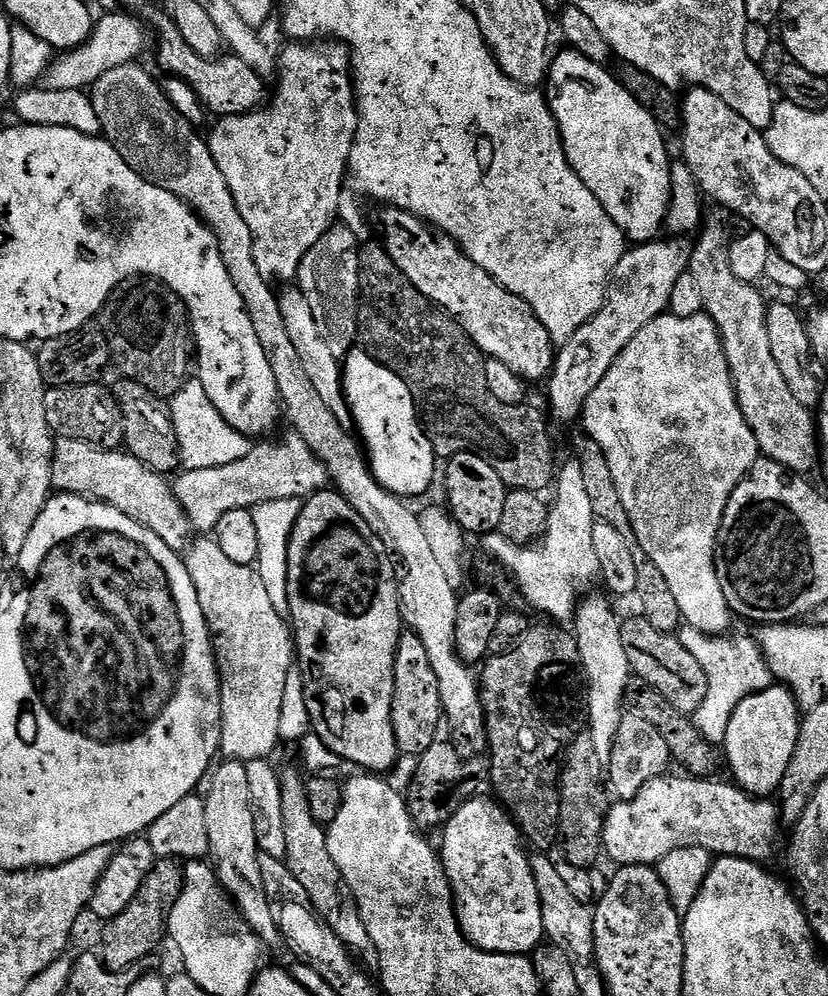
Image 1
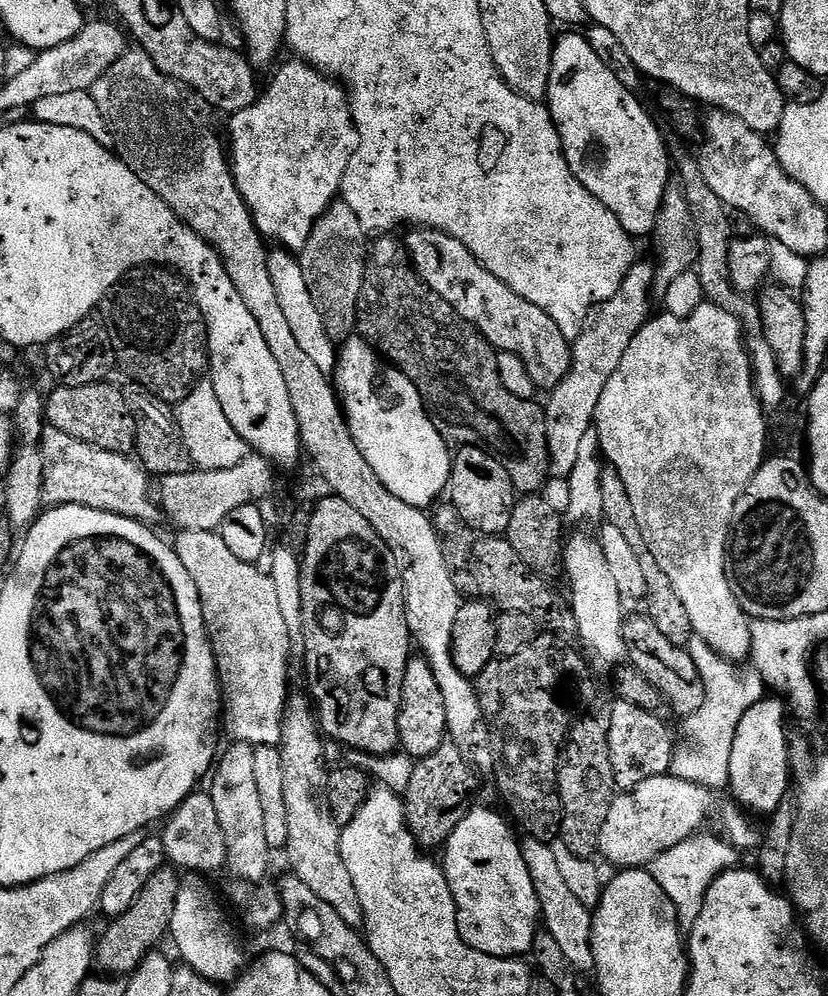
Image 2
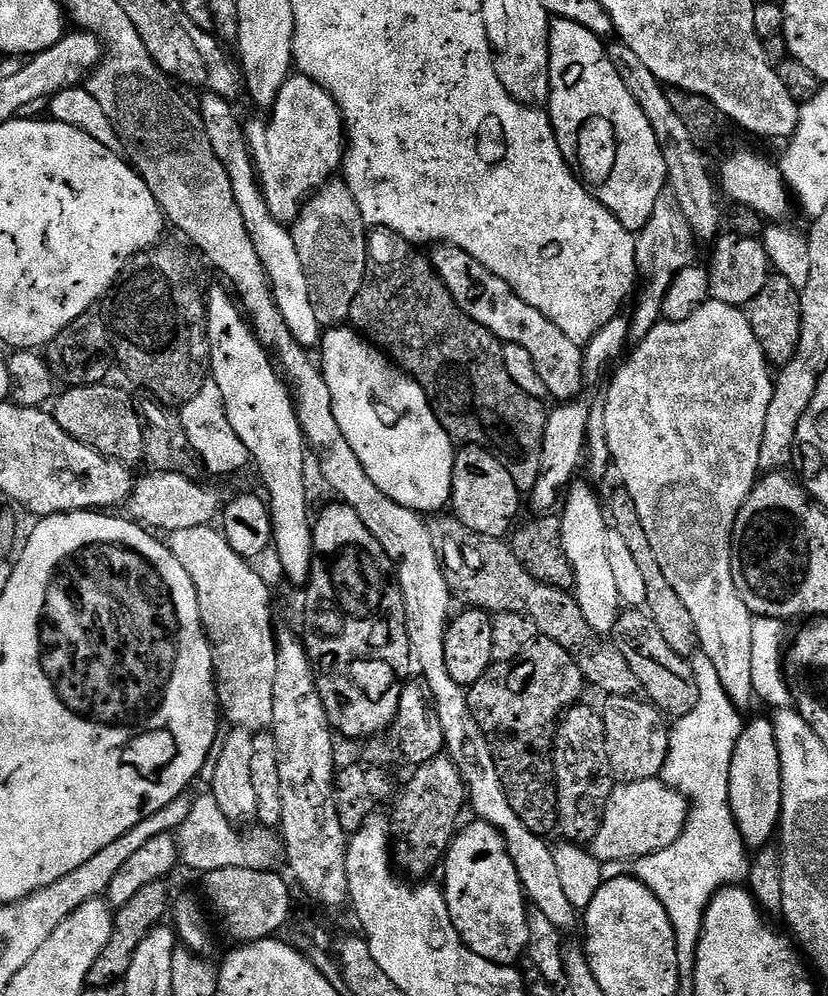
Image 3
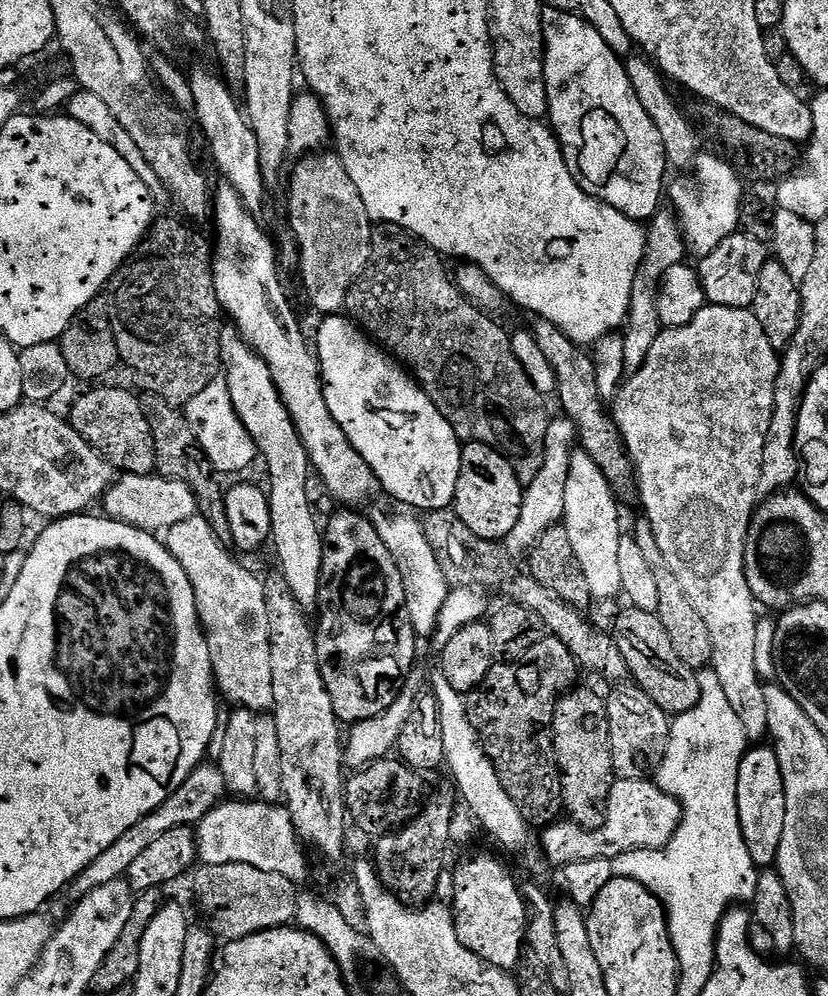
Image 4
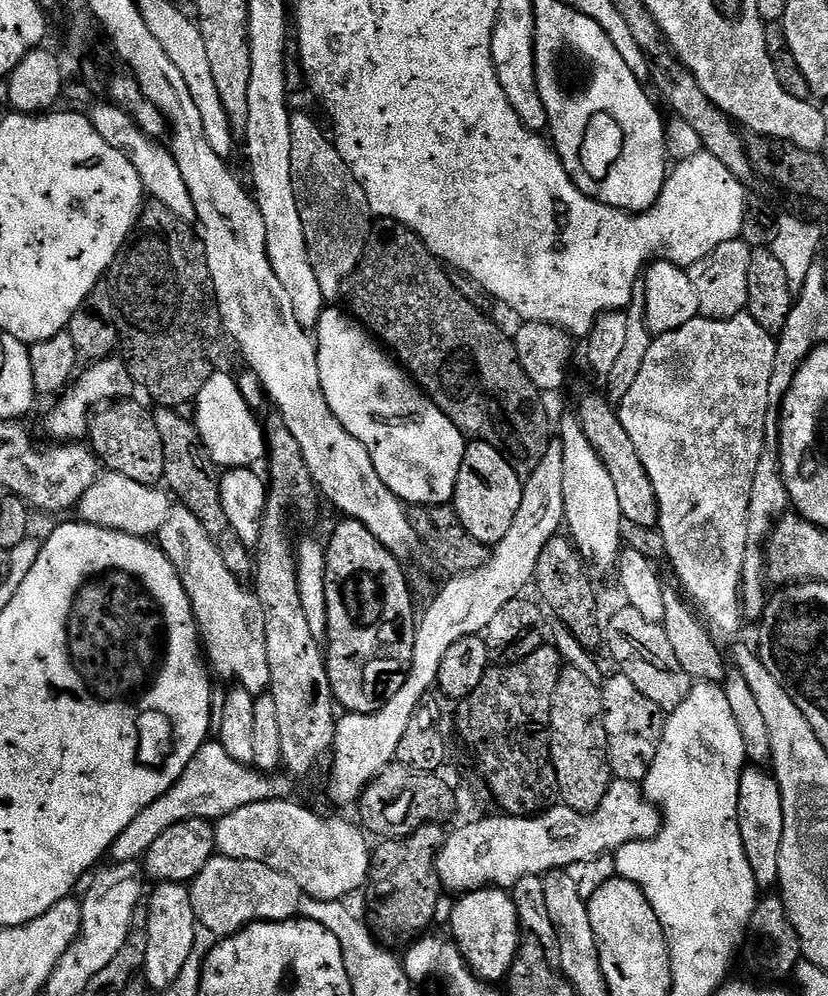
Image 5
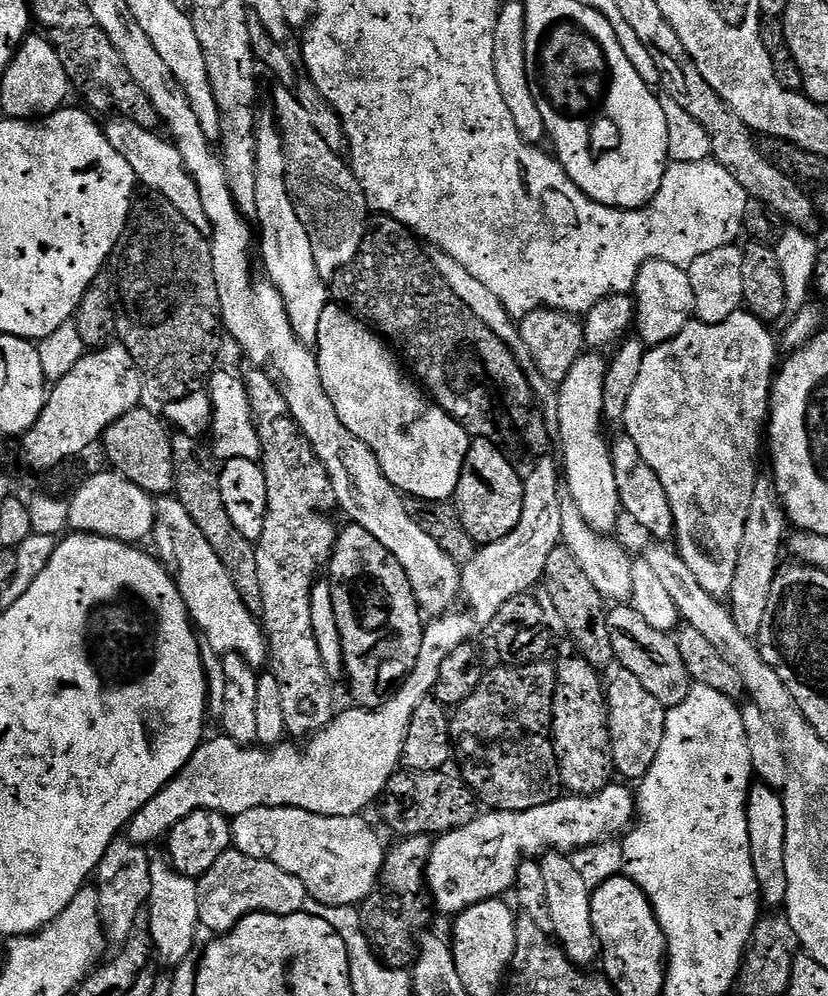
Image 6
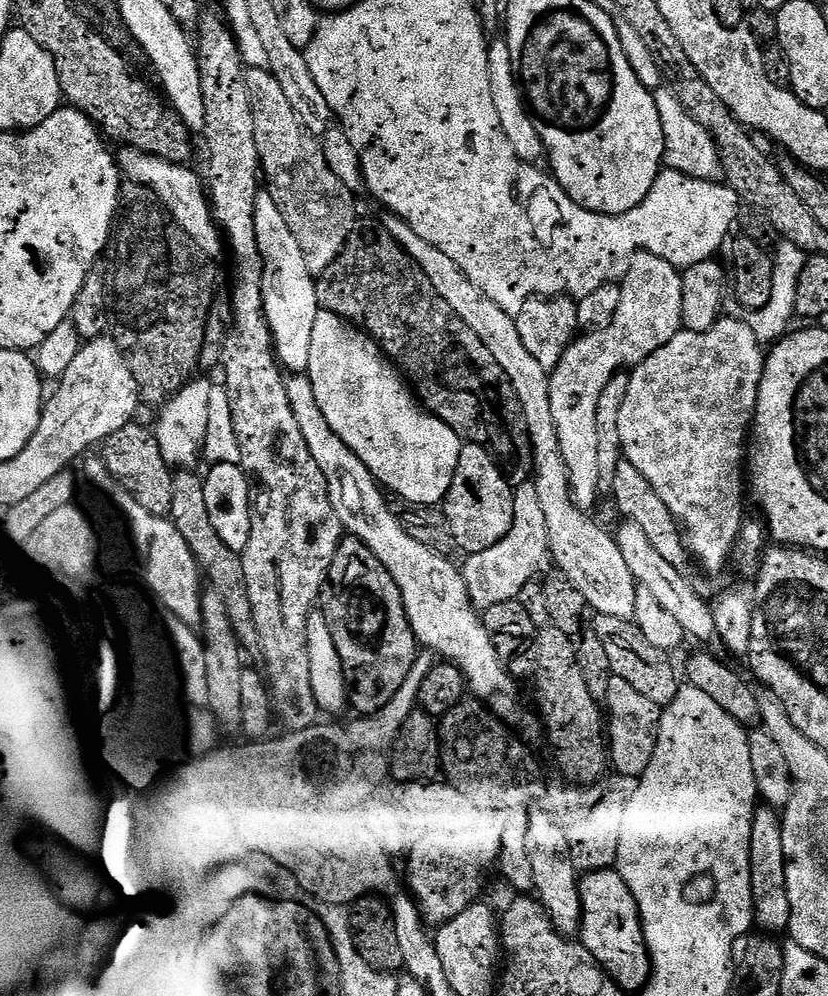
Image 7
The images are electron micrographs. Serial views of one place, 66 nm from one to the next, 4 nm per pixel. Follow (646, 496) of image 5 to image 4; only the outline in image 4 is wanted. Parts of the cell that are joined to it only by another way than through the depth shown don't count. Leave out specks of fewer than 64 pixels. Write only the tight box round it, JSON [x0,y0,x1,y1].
[530,319,638,501]

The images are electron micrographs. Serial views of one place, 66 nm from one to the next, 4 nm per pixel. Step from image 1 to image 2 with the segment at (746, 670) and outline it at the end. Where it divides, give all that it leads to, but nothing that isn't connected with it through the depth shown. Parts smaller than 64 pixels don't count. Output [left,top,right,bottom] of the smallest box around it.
[671,635,766,790]

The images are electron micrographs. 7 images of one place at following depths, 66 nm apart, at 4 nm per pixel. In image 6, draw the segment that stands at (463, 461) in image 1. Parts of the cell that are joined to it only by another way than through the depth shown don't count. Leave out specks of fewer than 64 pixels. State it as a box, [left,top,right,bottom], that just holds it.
[454,439,523,545]

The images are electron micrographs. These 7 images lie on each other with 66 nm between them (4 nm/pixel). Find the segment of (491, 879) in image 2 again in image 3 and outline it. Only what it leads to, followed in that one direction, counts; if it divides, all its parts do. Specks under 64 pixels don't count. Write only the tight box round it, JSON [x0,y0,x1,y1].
[442,819,530,964]

